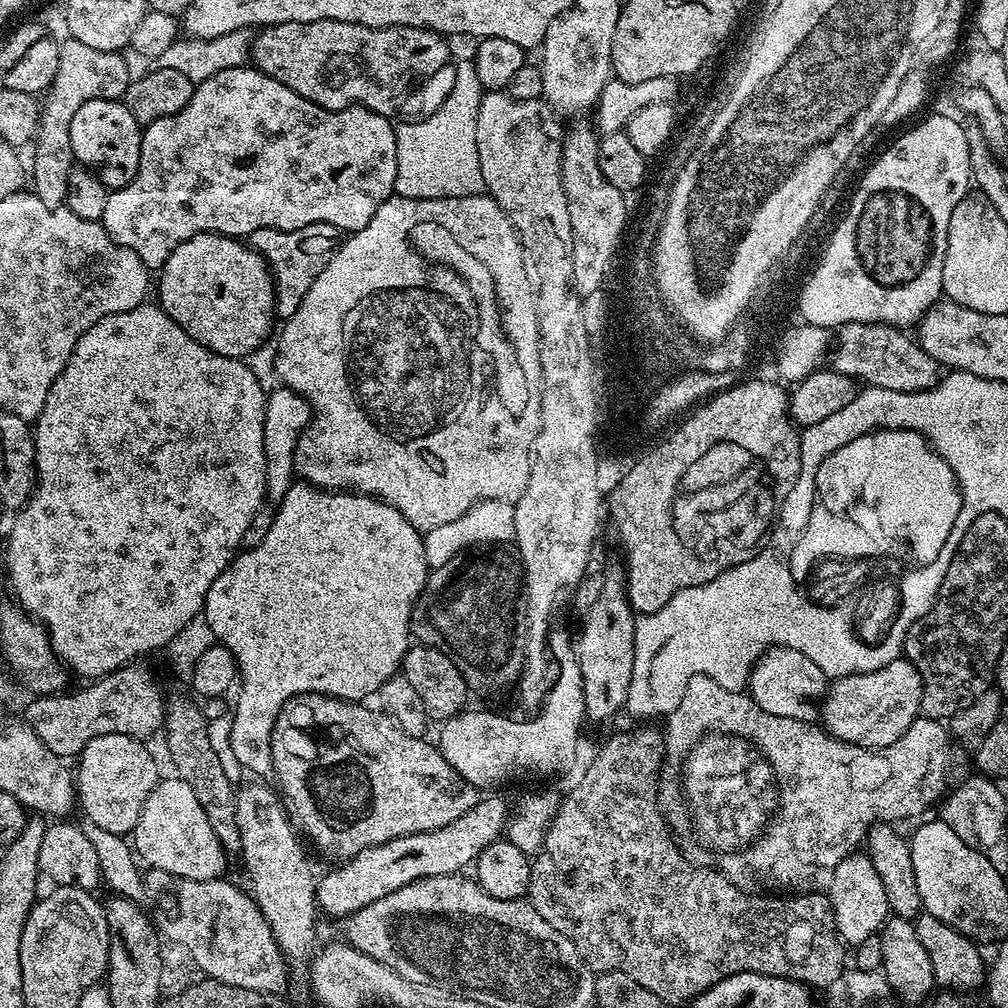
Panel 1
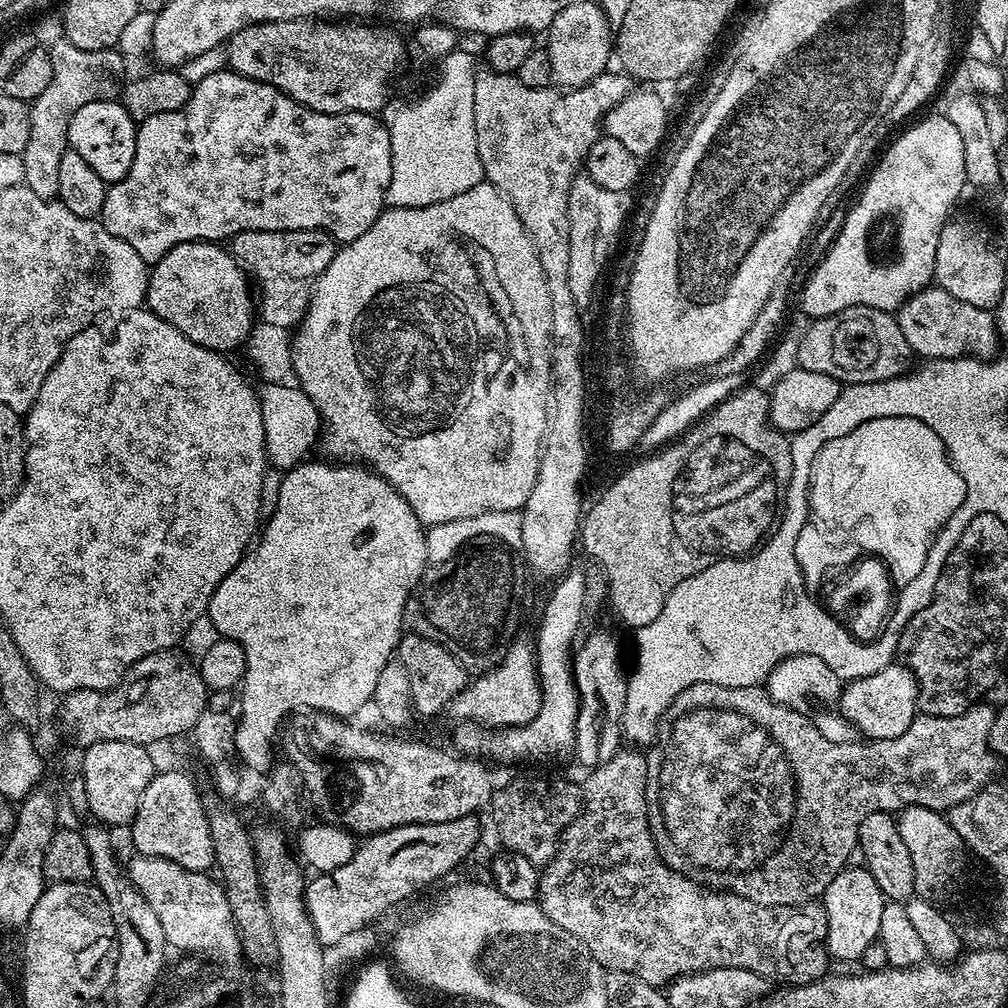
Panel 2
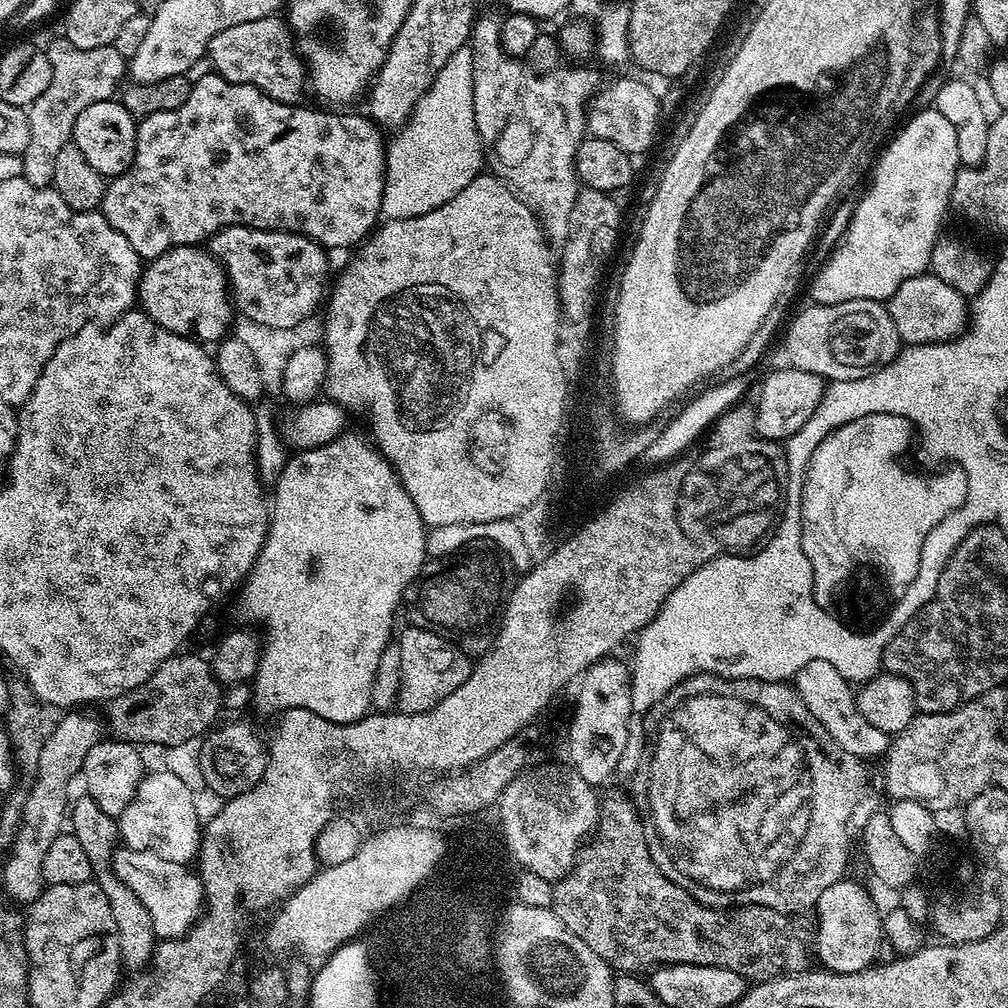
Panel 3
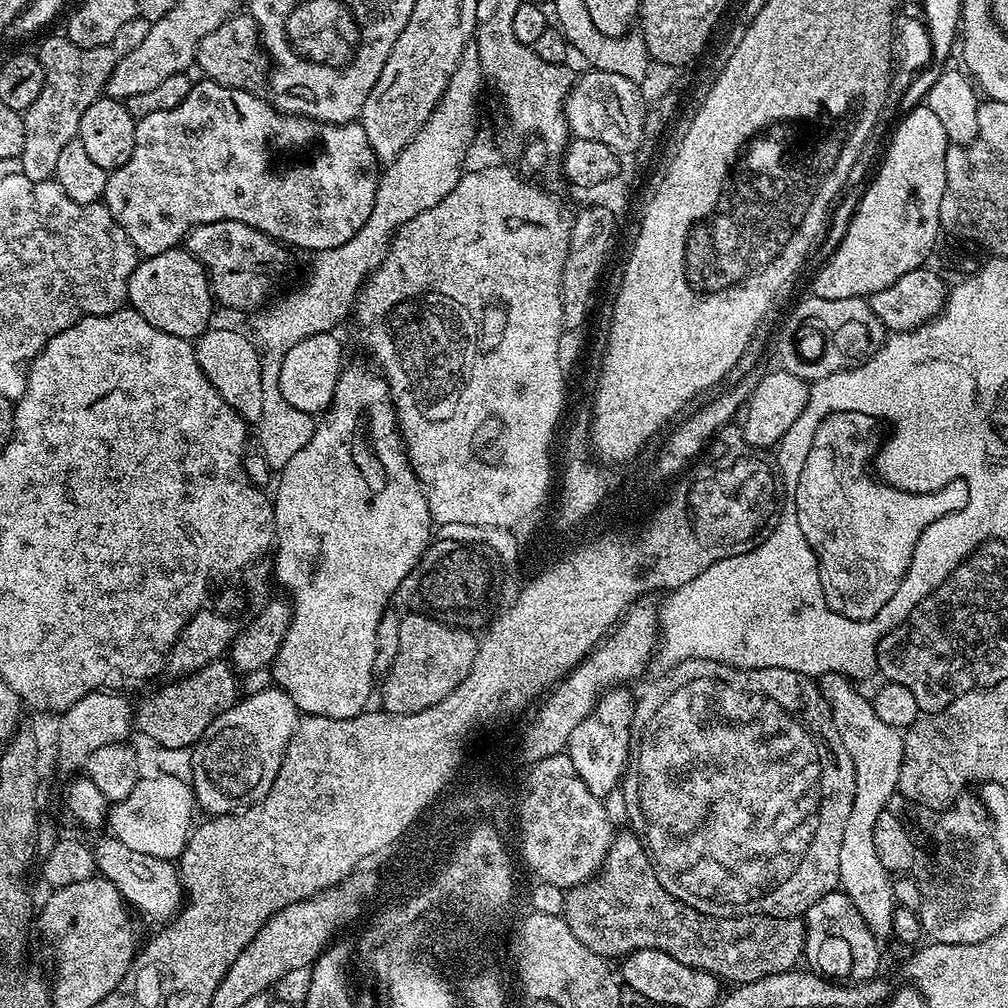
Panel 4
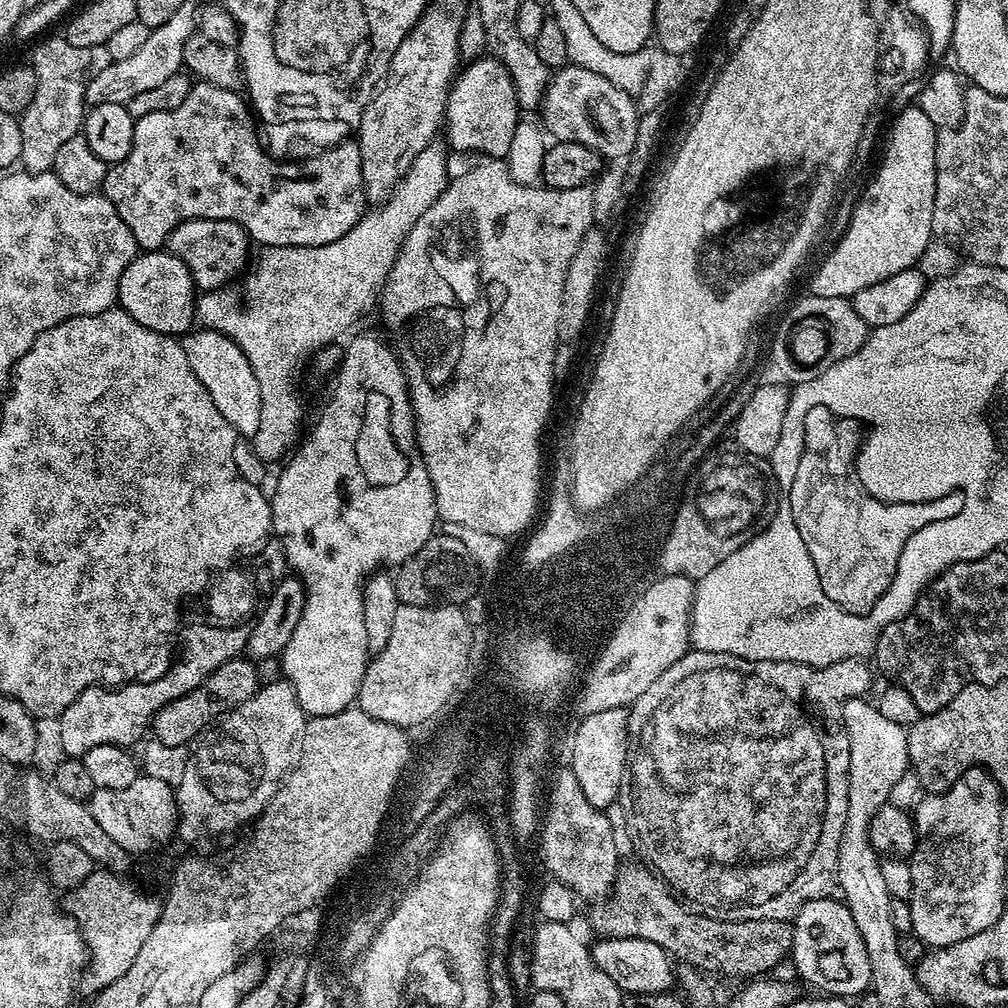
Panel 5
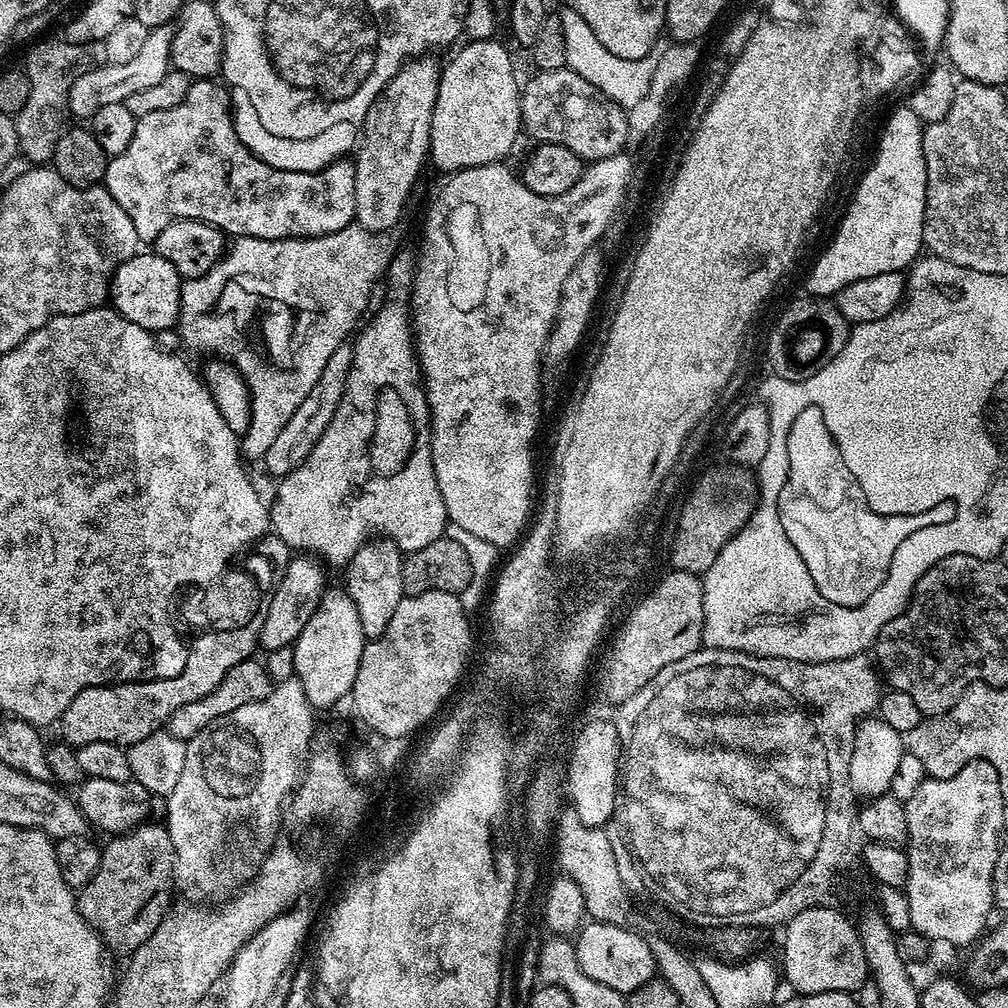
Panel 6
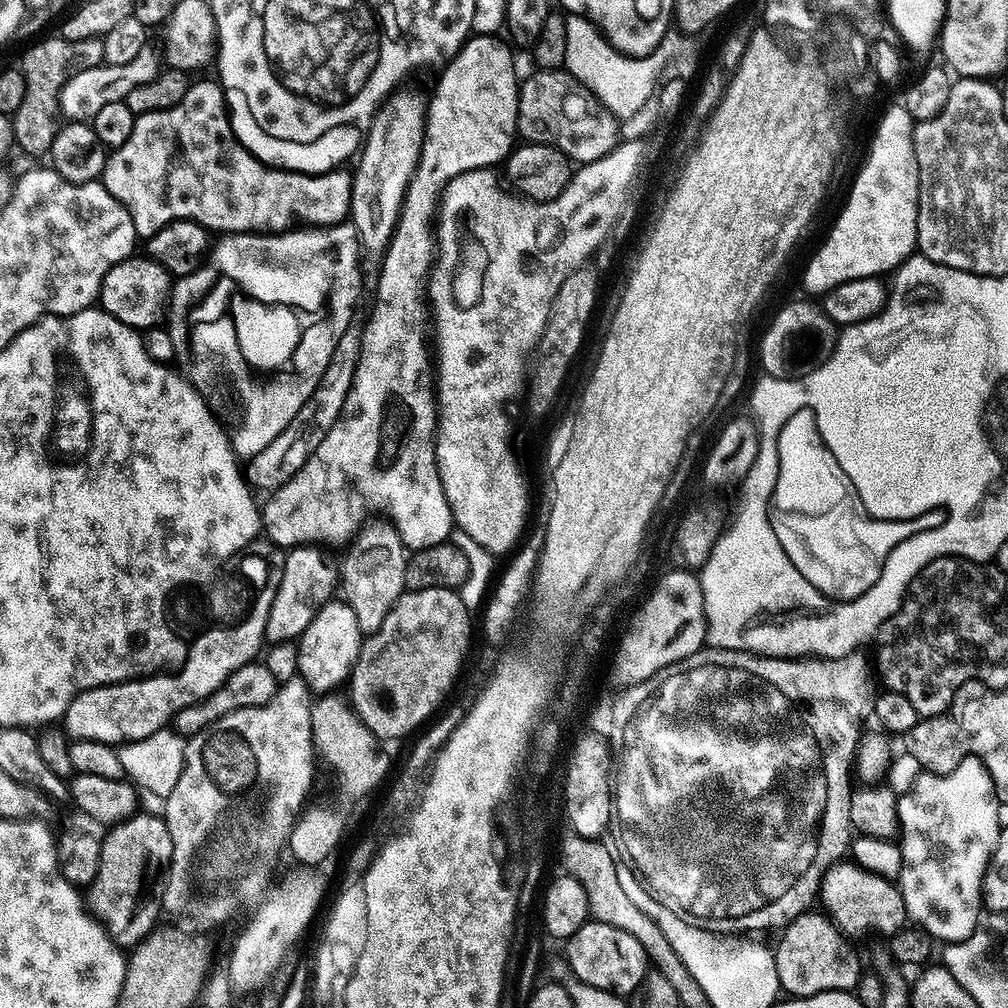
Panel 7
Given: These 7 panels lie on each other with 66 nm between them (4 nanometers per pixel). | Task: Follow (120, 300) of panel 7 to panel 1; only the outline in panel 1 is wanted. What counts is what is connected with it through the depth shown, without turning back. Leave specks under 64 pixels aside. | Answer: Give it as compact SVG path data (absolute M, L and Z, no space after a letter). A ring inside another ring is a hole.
M217 232L194 234L186 242L182 242L166 258L164 267L159 269L160 300L158 307L190 338L194 338L202 346L223 356L247 358L249 354L269 339L268 331L274 321L274 281L267 260L253 250L243 239L235 236L223 236Z

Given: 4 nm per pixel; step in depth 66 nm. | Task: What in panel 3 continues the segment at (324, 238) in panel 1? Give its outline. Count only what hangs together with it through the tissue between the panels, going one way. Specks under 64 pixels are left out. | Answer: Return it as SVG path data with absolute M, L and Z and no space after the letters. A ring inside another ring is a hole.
M234 224L222 230L218 230L212 236L208 237L206 248L207 251L211 252L212 257L224 267L224 275L228 278L228 287L231 295L234 297L234 308L240 316L245 316L248 319L253 319L254 322L260 322L267 326L293 327L297 325L298 322L302 322L303 319L317 315L318 309L316 309L316 307L318 307L319 304L321 307L322 301L326 296L326 284L324 288L324 279L328 276L329 256L324 245L320 244L318 241L312 240L308 236L300 236L297 232L267 232L261 228L247 228L246 226Z

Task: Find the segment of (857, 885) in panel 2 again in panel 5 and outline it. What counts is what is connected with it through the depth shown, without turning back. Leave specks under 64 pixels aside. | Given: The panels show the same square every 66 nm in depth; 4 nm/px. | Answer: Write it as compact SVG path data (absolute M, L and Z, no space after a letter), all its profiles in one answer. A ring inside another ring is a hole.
M840 898L811 900L796 912L792 924L790 964L808 984L821 988L832 998L856 998L869 991L872 983L866 942L854 926L852 912Z

